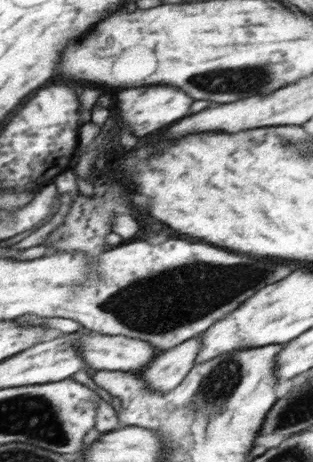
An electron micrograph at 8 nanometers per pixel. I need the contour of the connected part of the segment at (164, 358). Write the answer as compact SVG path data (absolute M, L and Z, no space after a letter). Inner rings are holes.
M198 335L176 348L160 351L150 367L143 371L144 379L158 392L175 391L195 369L202 350L204 336Z

